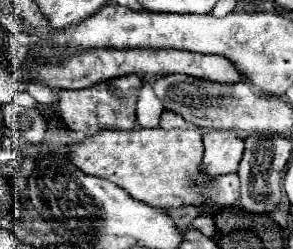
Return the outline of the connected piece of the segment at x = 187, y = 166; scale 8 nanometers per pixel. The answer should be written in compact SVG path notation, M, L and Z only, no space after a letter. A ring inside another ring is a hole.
M104 130L84 142L72 144L68 158L70 162L90 174L104 180L114 182L122 190L126 190L134 200L144 202L154 208L172 210L184 204L208 204L212 208L232 206L240 196L240 178L236 174L220 176L214 182L200 186L194 182L200 176L200 162L202 162L204 146L200 140L198 130ZM234 180L234 184L232 184Z

